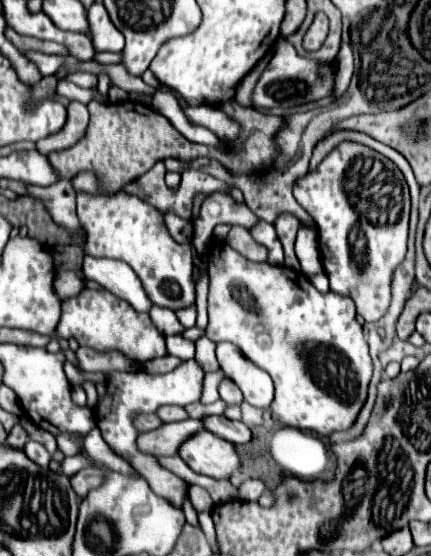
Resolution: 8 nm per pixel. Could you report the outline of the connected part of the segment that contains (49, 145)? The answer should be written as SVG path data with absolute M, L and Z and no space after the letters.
M72 101L70 109L68 109L68 121L66 121L66 125L58 133L54 133L54 135L38 141L36 143L38 151L42 155L48 155L48 153L64 151L64 149L72 147L84 135L86 127L88 127L88 117L90 117L88 107L84 103Z

